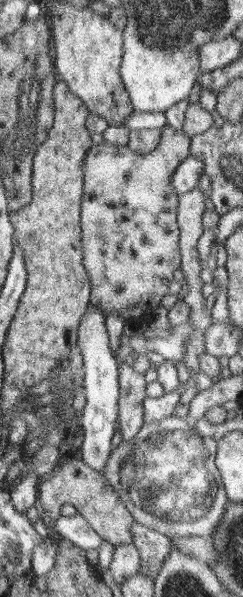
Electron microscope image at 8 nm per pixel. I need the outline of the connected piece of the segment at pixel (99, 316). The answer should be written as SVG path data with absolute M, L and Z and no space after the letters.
M89 302L85 315L79 323L78 346L83 355L81 375L85 380L85 401L82 402L80 424L84 432L83 447L79 453L84 464L91 466L96 471L103 472L113 451L113 434L115 421L118 418L119 401L119 369L117 359L109 346L109 334L105 325L105 313L95 303Z

